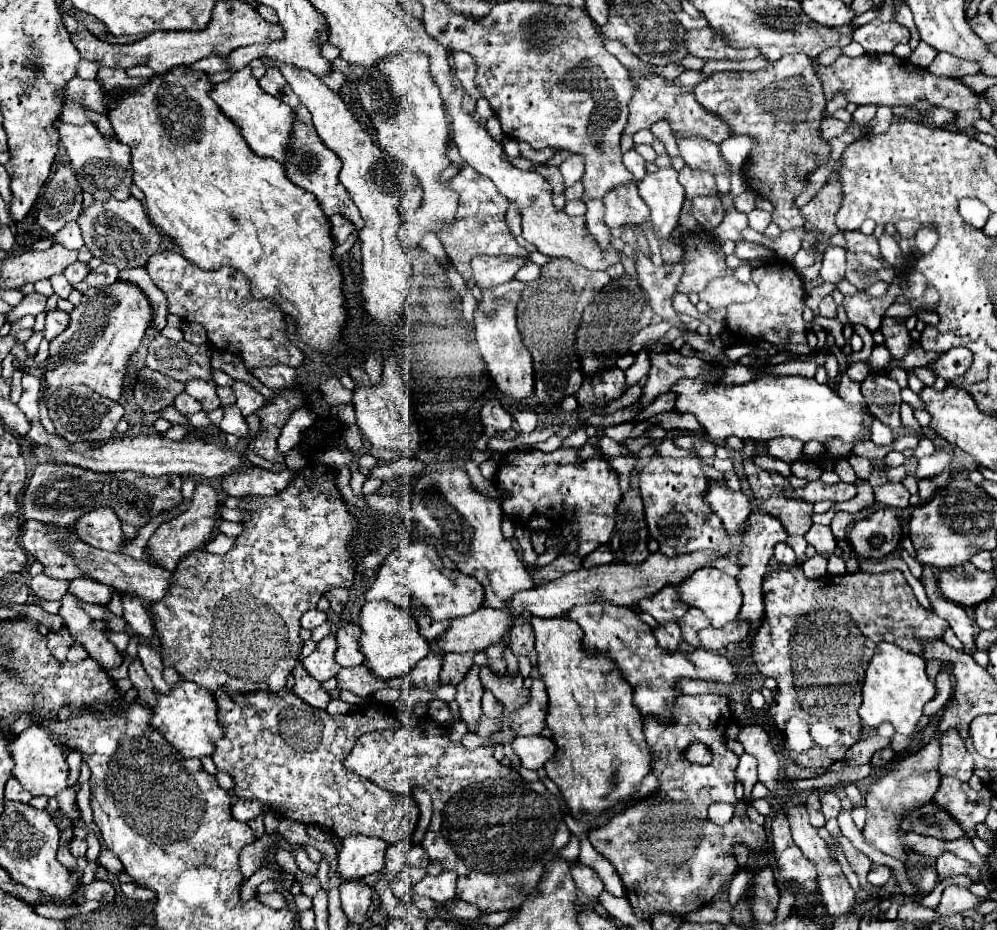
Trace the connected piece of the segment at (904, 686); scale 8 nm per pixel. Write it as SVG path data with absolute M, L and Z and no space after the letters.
M878 643L862 683L862 705L858 709L858 715L868 727L876 729L880 723L890 721L896 733L910 735L916 729L918 719L922 717L922 707L934 695L936 689L926 677L926 663L922 661L922 657L908 653L892 643Z

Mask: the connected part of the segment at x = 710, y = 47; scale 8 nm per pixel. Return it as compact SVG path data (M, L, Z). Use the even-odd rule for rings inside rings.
M712 29L686 31L686 49L690 55L700 59L754 59L758 53L754 49L730 49L722 37L714 37Z

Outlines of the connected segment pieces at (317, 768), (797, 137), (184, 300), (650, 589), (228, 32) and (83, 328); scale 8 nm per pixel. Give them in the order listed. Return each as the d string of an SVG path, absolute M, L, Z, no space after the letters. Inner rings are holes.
M218 689L214 695L218 703L218 723L224 729L222 739L214 741L212 761L216 769L226 771L234 779L234 795L244 801L260 801L268 805L272 811L280 813L286 819L300 821L304 825L320 825L332 831L334 835L348 837L352 833L372 835L390 845L410 839L420 819L420 809L416 799L408 799L406 795L390 793L380 789L370 779L360 777L354 771L344 767L344 759L350 755L358 737L382 731L382 729L400 729L402 721L394 715L386 705L378 705L376 709L354 711L348 715L328 715L326 711L314 709L304 701L298 701L292 691L282 689L280 693L250 693L250 695L228 695L224 689Z
M788 55L788 57L782 57L776 63L768 63L768 67L764 67L760 71L754 71L754 73L748 73L748 71L712 73L706 81L702 81L694 89L694 97L706 111L722 117L730 125L732 135L750 135L756 141L752 151L748 153L748 167L742 171L742 177L744 177L746 187L750 187L760 197L764 197L772 203L774 207L774 223L782 231L804 227L806 221L804 221L800 209L794 204L794 195L784 185L784 181L786 181L784 169L786 169L786 165L794 165L796 177L806 181L818 167L828 165L828 161L830 161L830 143L820 137L820 123L824 119L826 99L824 99L824 93L822 93L822 85L818 81L816 73L814 73L812 59L806 57L806 55ZM800 119L812 119L814 121L814 135L810 135L808 139L804 135L804 129L800 125L792 123L792 121L800 121Z
M162 251L150 257L146 271L150 273L154 285L164 291L168 299L168 311L186 319L200 323L206 329L208 341L220 349L238 353L246 369L272 367L278 363L300 367L304 361L302 351L286 335L284 313L266 299L252 299L248 289L248 279L230 267L216 271L202 271L190 265L176 251Z
M696 551L696 553L682 555L682 557L666 557L662 553L652 553L640 565L610 563L610 565L602 565L602 567L594 567L594 569L578 569L574 573L566 573L562 579L550 581L548 585L516 593L514 599L508 603L508 611L522 613L522 609L526 609L538 617L560 617L576 605L594 603L594 601L632 607L638 603L638 599L654 595L664 585L682 583L686 577L690 577L694 571L702 569L704 565L714 565L716 559L718 557L710 551Z
M216 1L210 25L202 31L158 31L158 33L150 33L148 37L144 37L136 43L130 43L130 45L106 43L106 41L98 39L96 35L92 35L82 25L78 25L76 31L70 35L70 39L82 59L94 61L100 67L118 67L118 69L128 69L134 65L148 65L154 69L156 75L168 73L170 69L174 69L178 65L192 65L194 61L204 59L208 55L226 55L236 47L280 41L282 37L284 37L284 31L280 25L272 25L272 23L264 21L252 5L246 5L242 1Z
M116 281L104 289L86 289L80 305L70 313L68 329L50 343L50 365L44 375L48 381L46 399L50 389L60 387L60 383L84 383L98 395L118 401L128 361L132 353L136 353L150 323L152 303L138 285ZM58 365L60 373L56 373Z

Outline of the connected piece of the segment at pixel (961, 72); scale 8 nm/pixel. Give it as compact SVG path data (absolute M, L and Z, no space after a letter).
M939 52L928 69L936 73L936 76L956 79L980 72L980 67L976 62L960 59L946 52Z

